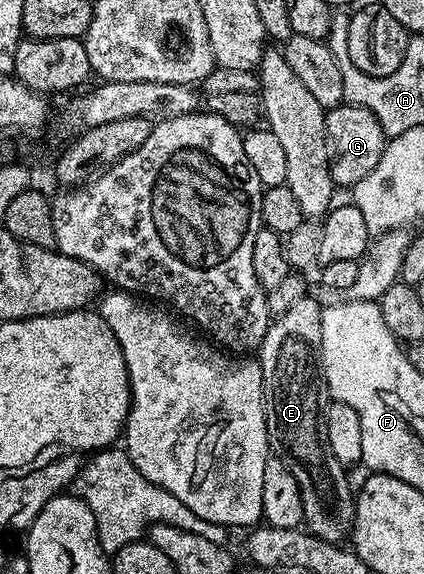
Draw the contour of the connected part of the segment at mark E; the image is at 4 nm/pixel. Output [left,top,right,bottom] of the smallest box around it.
[259,296,355,543]

